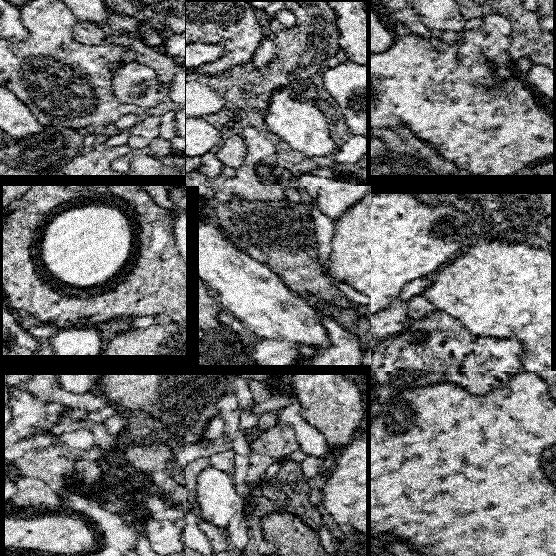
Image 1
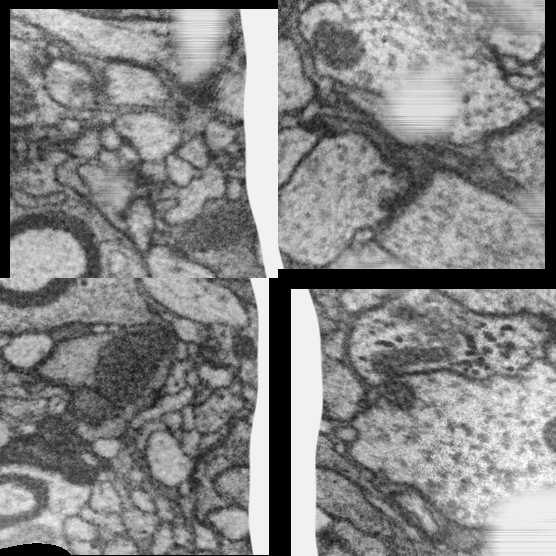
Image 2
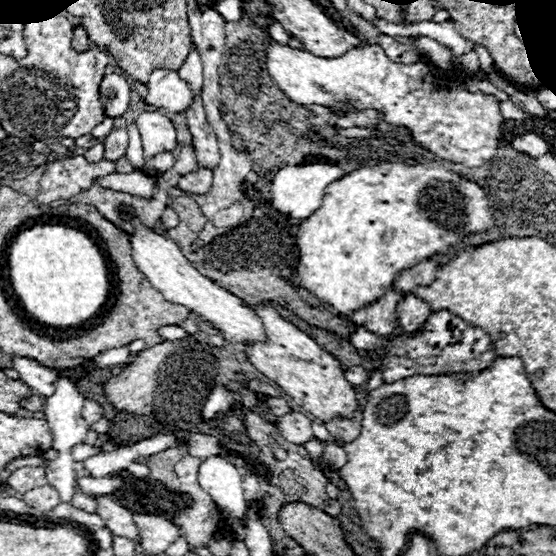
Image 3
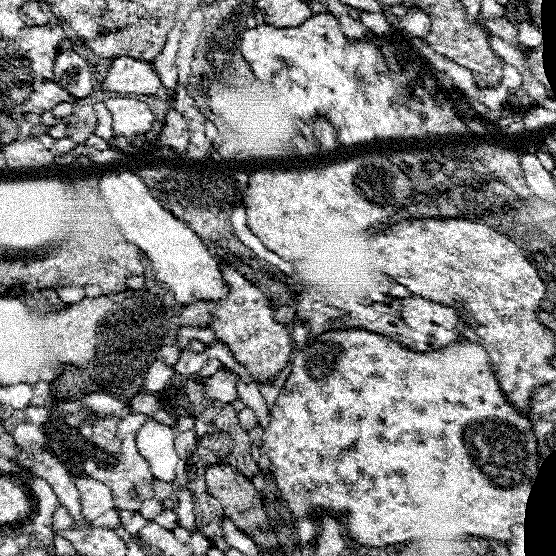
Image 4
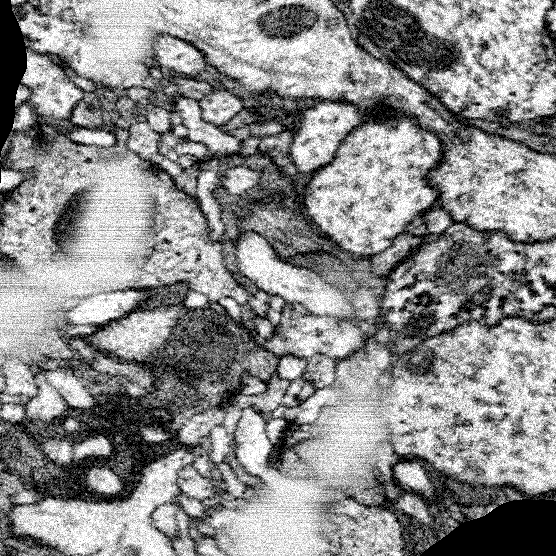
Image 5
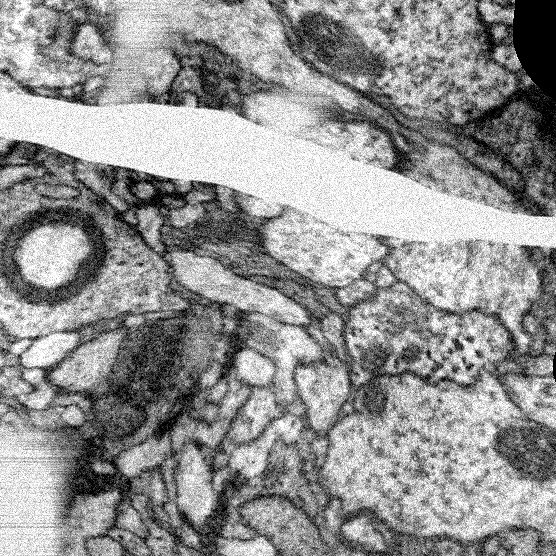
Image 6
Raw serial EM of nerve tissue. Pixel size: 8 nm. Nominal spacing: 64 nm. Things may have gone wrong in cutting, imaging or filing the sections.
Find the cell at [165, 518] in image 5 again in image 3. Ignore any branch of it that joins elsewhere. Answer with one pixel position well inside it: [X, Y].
[124, 549]

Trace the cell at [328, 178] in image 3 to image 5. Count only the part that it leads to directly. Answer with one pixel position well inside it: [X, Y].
[319, 133]

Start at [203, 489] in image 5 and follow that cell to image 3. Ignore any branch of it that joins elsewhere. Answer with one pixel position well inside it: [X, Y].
[157, 535]

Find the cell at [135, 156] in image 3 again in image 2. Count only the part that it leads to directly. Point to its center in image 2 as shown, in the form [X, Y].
[111, 140]

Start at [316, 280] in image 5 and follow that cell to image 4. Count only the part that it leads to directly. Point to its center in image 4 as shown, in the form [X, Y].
[178, 256]

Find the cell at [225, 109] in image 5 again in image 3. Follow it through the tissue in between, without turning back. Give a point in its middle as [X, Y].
[155, 132]

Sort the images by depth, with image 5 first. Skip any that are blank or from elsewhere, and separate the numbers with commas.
5, 6, 2, 1, 4, 3

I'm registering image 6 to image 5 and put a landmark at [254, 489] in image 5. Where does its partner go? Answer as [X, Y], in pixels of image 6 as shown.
[198, 546]

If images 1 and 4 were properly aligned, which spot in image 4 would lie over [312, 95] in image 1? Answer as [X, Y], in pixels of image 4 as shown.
[233, 62]

